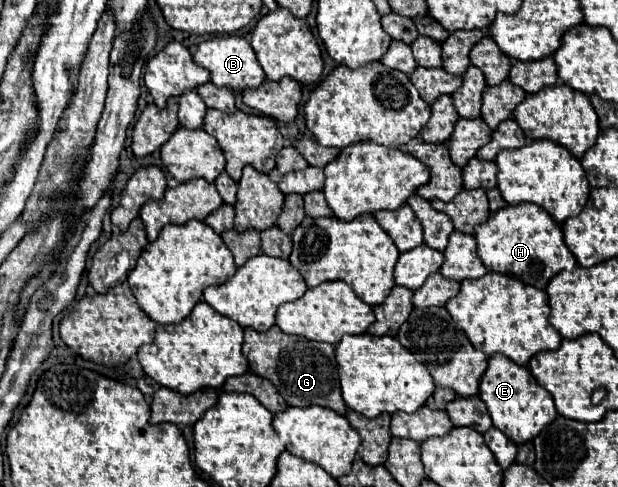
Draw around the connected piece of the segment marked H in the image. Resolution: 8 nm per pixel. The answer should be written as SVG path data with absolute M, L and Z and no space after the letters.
M517 204L493 212L485 224L475 228L475 240L477 254L489 270L517 276L521 282L541 290L547 288L557 272L577 266L575 256L565 248L561 226L537 204Z

